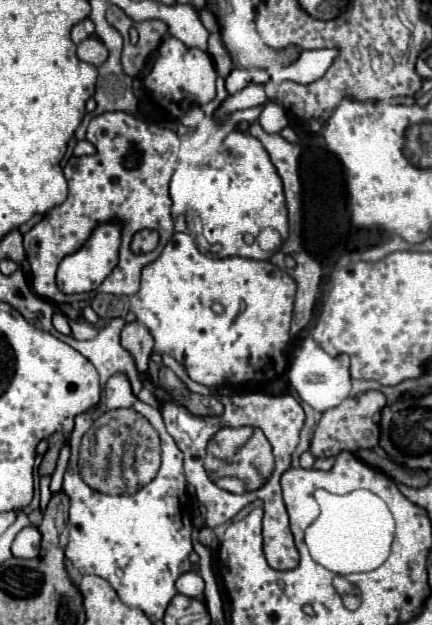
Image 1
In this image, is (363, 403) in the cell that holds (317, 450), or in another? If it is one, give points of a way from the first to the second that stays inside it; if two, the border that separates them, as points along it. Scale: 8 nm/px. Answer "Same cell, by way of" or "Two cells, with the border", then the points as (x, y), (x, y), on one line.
Same cell, by way of (317, 442), (341, 412), (351, 412)

